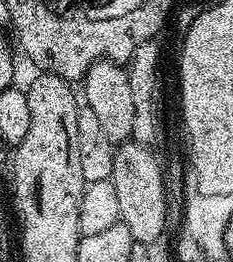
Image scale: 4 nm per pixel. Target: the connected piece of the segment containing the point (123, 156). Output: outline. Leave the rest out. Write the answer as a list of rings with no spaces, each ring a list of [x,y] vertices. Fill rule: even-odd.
[[[136,140],[121,142],[114,150],[112,175],[110,182],[116,187],[116,200],[120,206],[118,220],[132,235],[139,245],[153,246],[153,241],[162,237],[168,228],[166,219],[166,175],[164,165],[158,162],[155,150],[148,145],[141,145]]]

